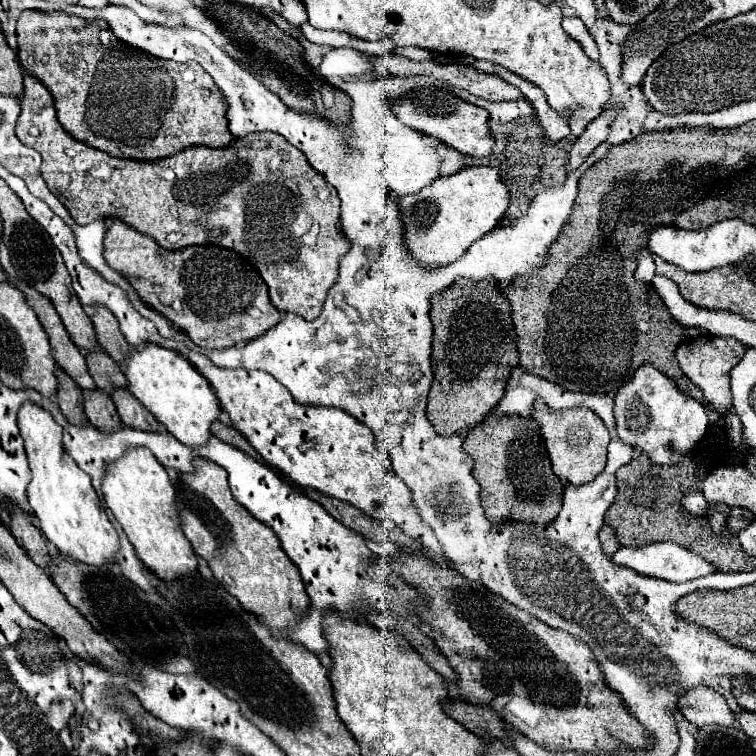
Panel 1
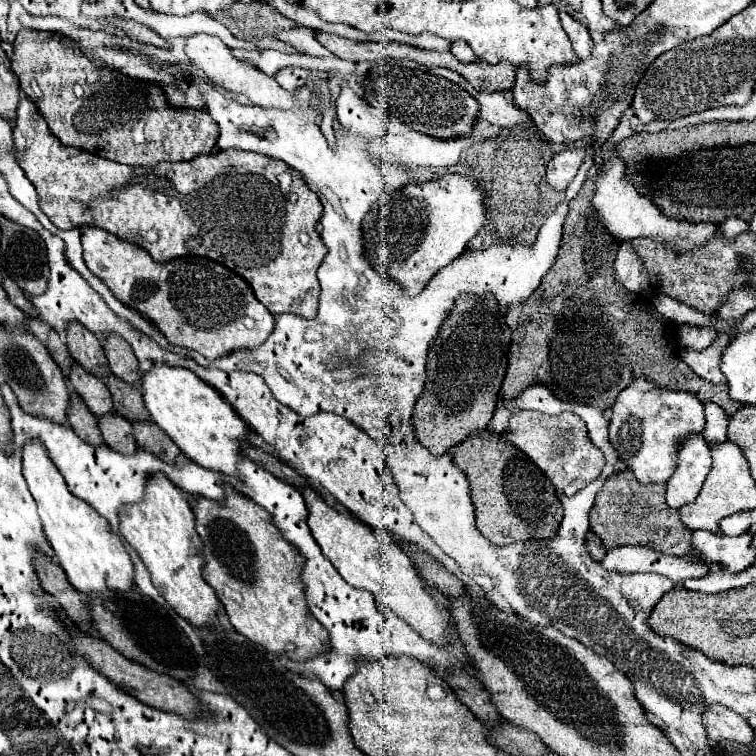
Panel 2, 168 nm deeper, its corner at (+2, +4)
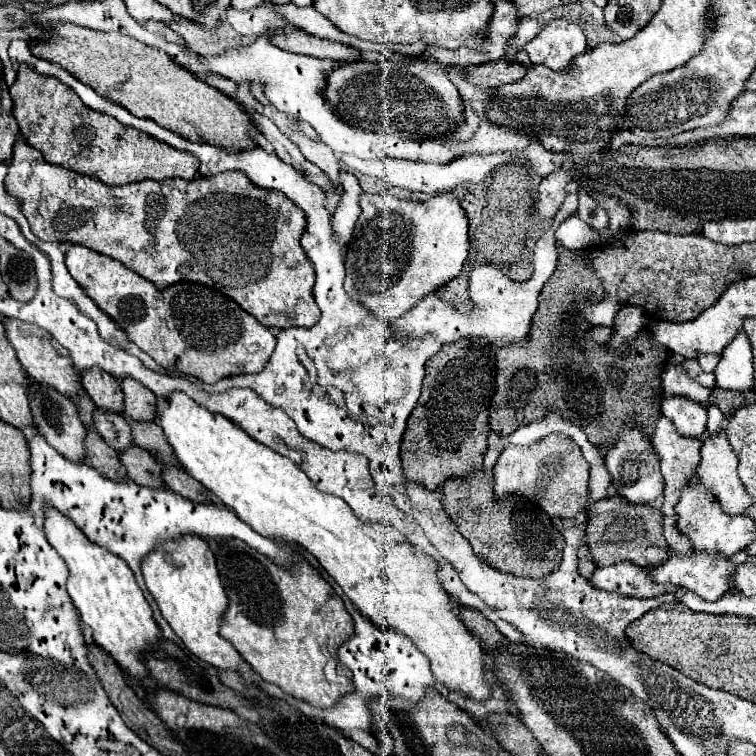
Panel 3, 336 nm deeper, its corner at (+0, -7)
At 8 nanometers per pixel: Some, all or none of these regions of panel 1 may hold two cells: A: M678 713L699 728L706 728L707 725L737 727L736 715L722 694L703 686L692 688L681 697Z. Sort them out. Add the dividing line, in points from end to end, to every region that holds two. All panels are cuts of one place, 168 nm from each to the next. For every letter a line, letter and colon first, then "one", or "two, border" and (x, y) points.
A: one

